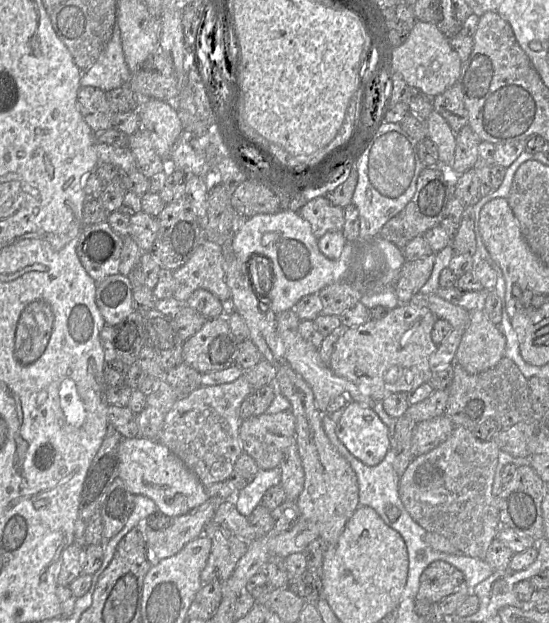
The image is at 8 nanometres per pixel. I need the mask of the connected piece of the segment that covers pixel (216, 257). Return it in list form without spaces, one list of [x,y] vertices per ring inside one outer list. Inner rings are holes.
[[[204,240],[190,259],[173,271],[173,279],[173,297],[184,304],[198,289],[211,292],[220,301],[231,299],[225,280],[223,247],[214,242]]]

